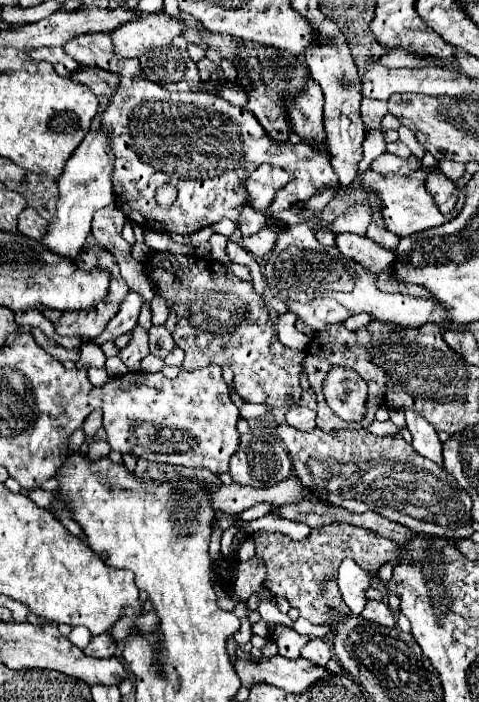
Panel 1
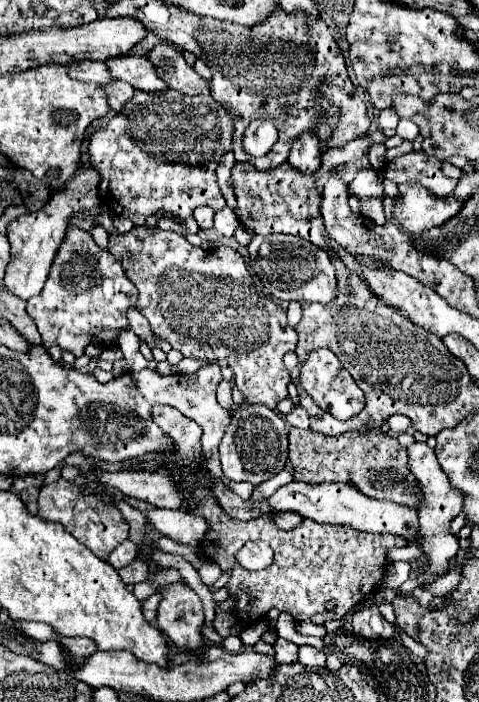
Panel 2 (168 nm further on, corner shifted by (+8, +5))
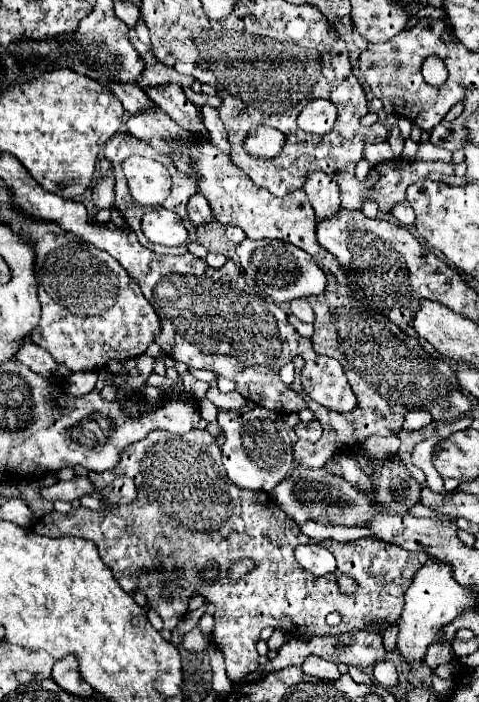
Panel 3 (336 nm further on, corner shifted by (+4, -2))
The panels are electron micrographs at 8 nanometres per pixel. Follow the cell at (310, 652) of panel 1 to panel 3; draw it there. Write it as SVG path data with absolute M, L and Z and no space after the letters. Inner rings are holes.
M309 655L301 667L307 675L313 675L313 677L319 677L319 679L327 679L327 681L333 681L339 677L339 671L337 671L337 665L327 661L327 659L321 659L317 655Z

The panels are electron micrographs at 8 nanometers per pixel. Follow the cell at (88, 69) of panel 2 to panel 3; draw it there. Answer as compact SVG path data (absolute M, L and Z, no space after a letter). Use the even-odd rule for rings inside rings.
M111 81L109 87L111 87L111 91L115 93L115 97L123 103L123 107L125 107L127 113L137 113L137 111L153 105L153 103L149 101L147 93L145 93L139 85L127 85L127 83Z

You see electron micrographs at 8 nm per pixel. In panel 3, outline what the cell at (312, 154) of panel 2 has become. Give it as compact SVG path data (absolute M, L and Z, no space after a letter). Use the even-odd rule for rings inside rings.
M323 171L307 173L307 181L303 183L303 191L307 193L319 221L335 215L341 207L339 189L337 189L335 181L331 177L327 177L327 173L323 173Z

